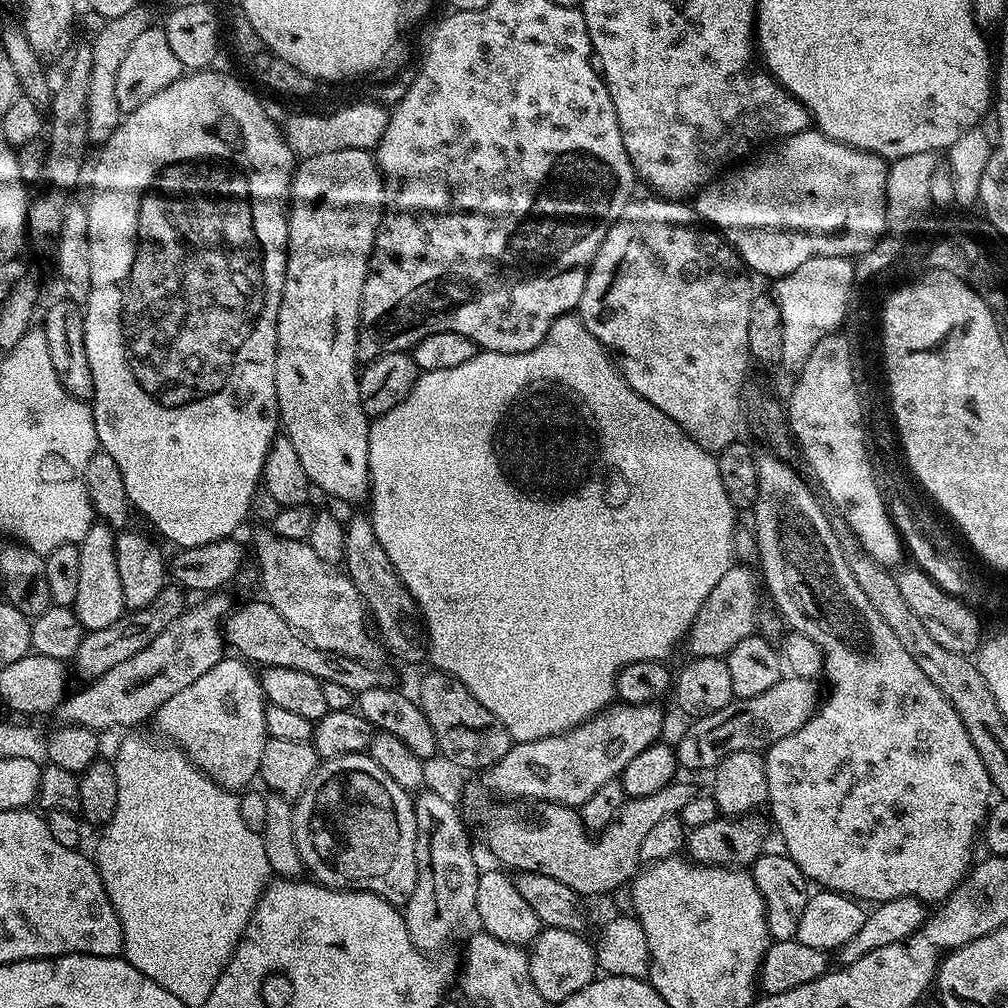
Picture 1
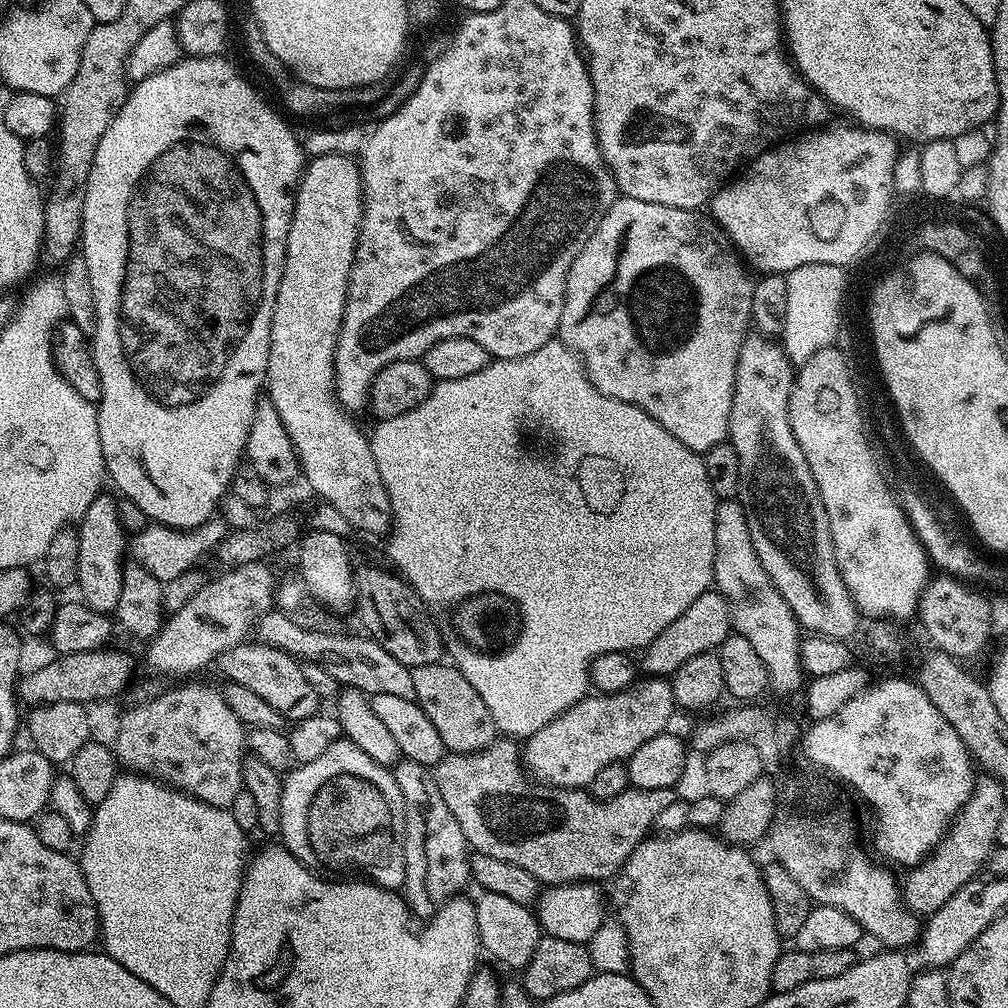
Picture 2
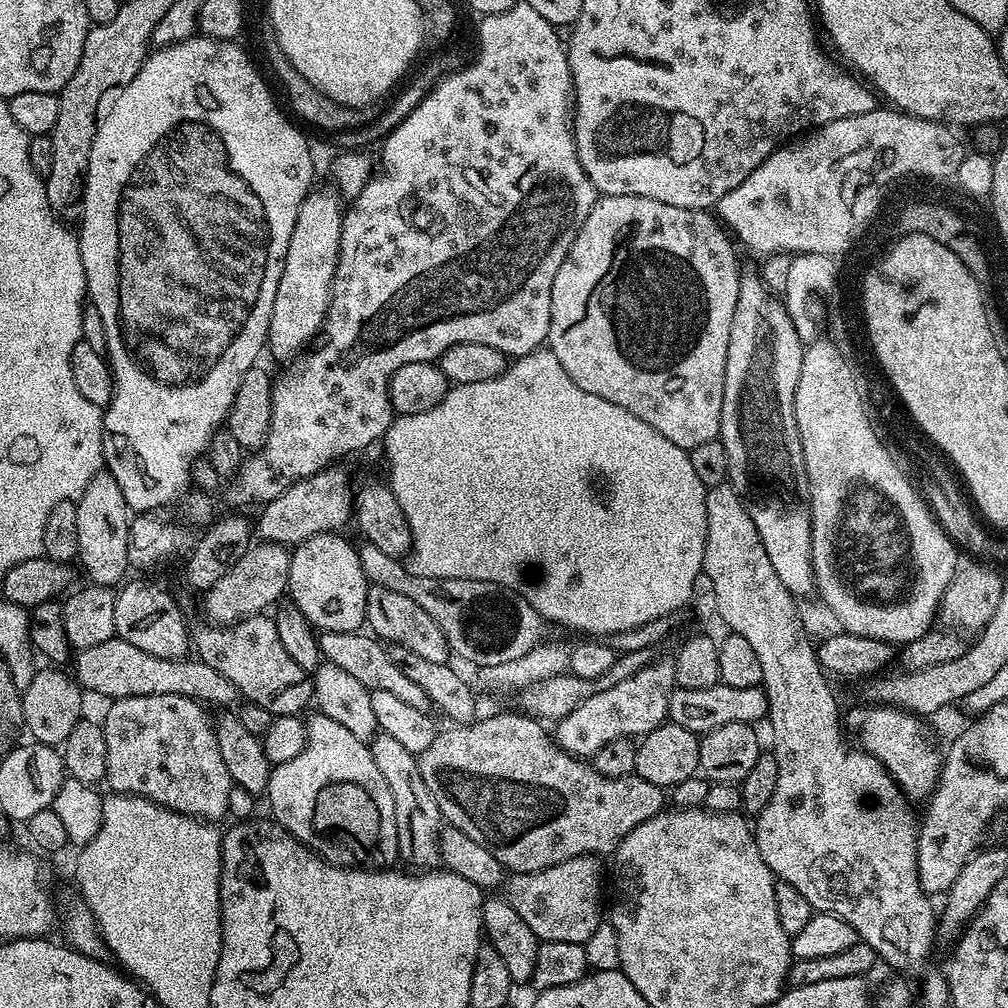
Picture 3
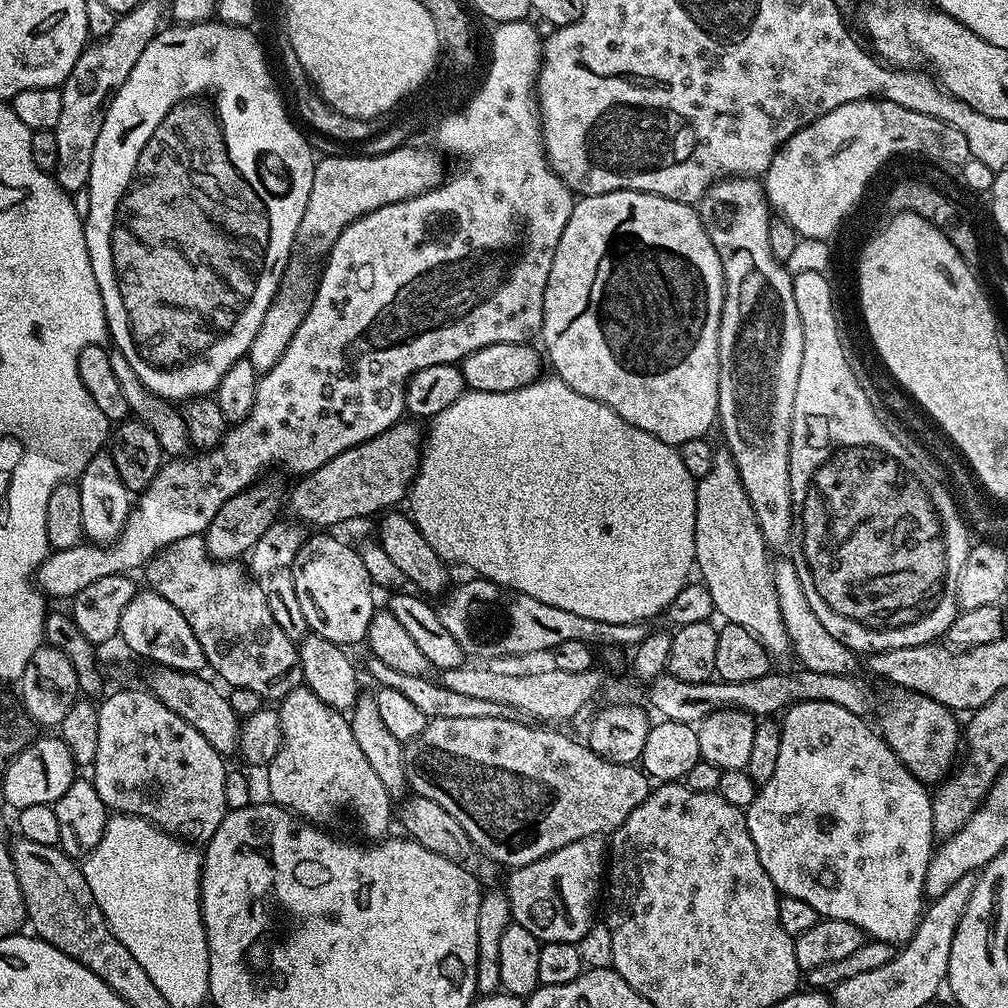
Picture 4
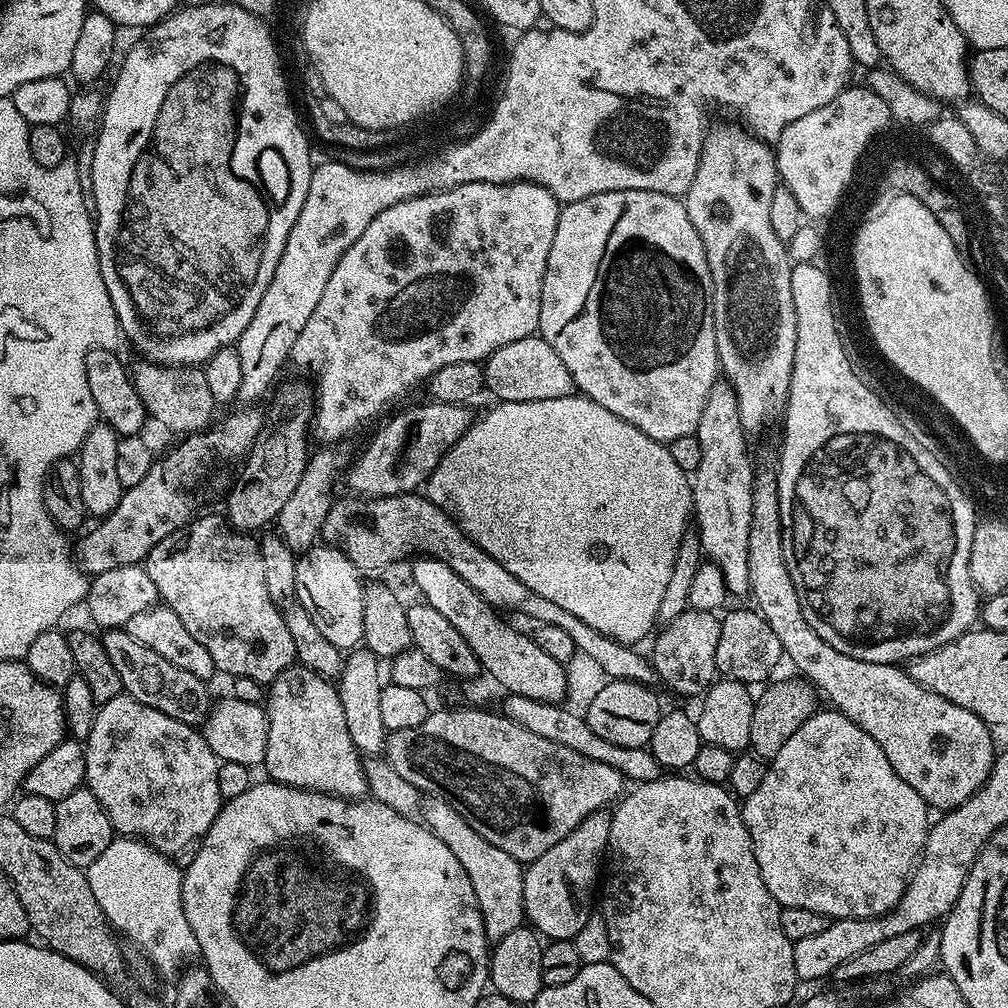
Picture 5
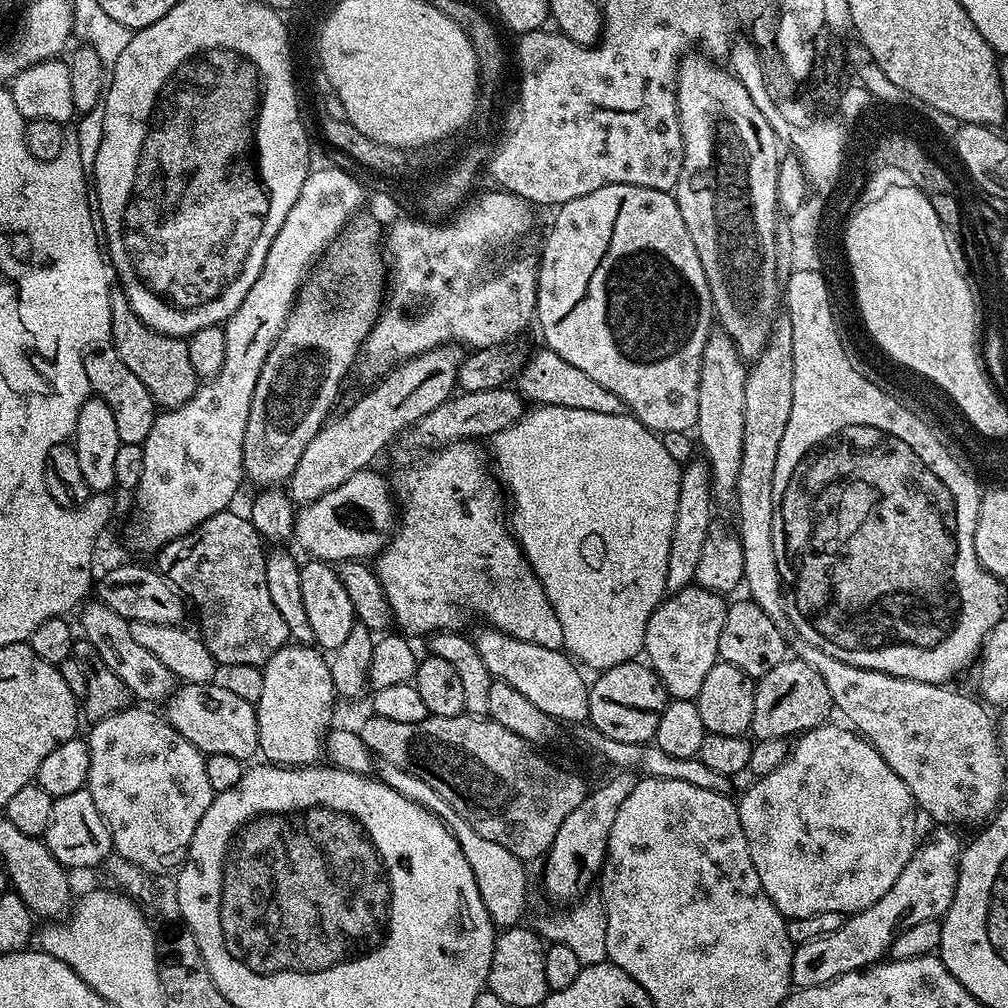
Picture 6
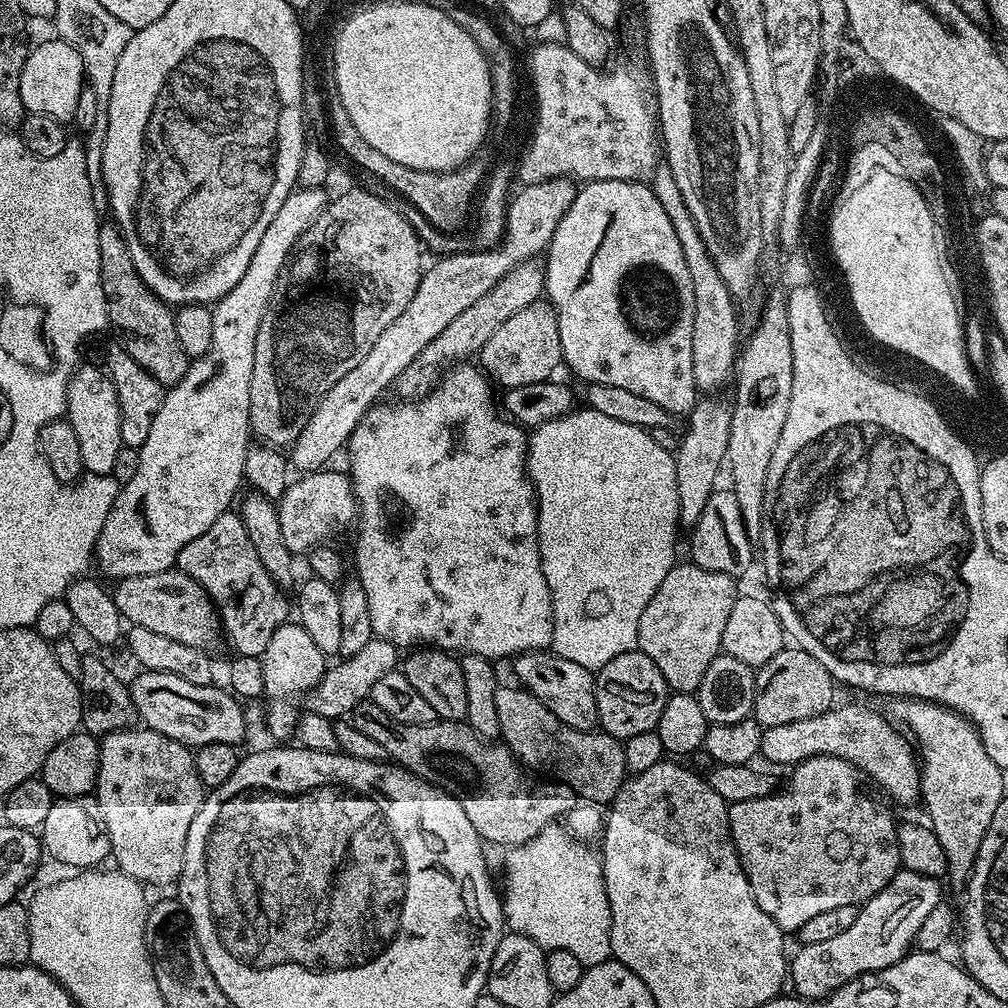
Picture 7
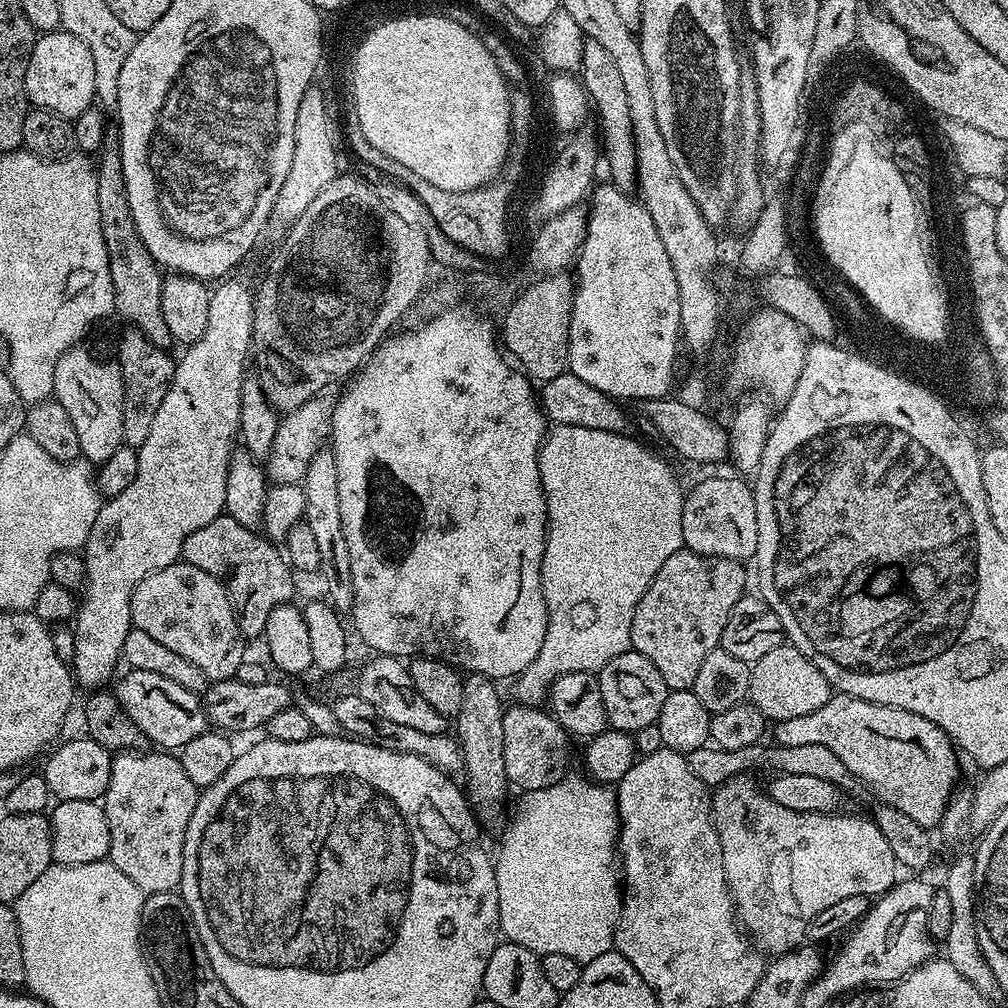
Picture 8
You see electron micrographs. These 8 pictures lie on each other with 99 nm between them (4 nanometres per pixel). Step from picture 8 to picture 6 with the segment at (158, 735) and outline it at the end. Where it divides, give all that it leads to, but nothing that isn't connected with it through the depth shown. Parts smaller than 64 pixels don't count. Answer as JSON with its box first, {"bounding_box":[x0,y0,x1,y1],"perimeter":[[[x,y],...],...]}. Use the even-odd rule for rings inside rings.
{"bounding_box":[166,683,260,762],"perimeter":[[[181,683],[166,701],[166,719],[186,742],[208,756],[230,754],[245,762],[257,755],[260,739],[258,738],[258,718],[256,705],[245,702],[242,698],[230,694],[223,683],[186,684]]]}

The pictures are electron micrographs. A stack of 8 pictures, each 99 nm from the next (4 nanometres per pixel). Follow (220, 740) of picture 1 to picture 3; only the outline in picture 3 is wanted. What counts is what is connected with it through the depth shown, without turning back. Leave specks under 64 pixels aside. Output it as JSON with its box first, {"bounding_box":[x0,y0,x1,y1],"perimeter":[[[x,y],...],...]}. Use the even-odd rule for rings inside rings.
{"bounding_box":[102,694,234,822],"perimeter":[[[150,694],[112,700],[102,719],[106,738],[106,774],[104,780],[112,792],[127,796],[141,796],[184,817],[194,816],[205,822],[220,822],[228,816],[230,790],[234,787],[230,770],[222,762],[213,721],[208,720],[205,705],[178,694]]]}

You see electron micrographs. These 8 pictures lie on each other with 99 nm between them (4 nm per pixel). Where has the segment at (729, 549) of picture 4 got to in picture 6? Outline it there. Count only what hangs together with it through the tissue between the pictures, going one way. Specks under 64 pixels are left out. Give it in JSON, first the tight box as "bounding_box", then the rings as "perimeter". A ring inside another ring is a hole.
{"bounding_box":[694,330,749,501],"perimeter":[[[723,330],[713,331],[702,350],[702,366],[698,378],[698,418],[694,429],[698,448],[712,471],[712,491],[717,497],[731,501],[738,486],[738,470],[742,467],[742,429],[746,426],[746,378],[749,365],[738,354],[732,339]]]}

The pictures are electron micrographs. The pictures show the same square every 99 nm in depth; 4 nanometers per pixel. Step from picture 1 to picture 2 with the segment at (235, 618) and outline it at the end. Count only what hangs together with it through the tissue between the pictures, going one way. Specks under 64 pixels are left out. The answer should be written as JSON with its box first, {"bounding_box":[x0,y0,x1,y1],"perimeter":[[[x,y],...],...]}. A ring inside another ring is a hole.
{"bounding_box":[255,610,416,699],"perimeter":[[[283,610],[267,612],[255,626],[255,639],[295,656],[301,662],[322,666],[322,670],[334,674],[341,686],[357,688],[369,698],[378,694],[394,694],[398,698],[416,699],[408,667],[398,662],[394,654],[382,650],[382,646],[378,646],[378,642],[371,636],[343,636],[340,632],[323,632],[320,628],[307,628],[296,619],[295,615]]]}

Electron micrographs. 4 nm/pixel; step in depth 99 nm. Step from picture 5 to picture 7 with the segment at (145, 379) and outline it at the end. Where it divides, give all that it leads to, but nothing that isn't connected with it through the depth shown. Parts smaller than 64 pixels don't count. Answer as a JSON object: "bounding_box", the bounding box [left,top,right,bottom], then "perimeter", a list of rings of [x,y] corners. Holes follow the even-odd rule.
{"bounding_box":[98,222,190,386],"perimeter":[[[104,222],[100,225],[98,234],[98,254],[100,255],[100,273],[102,274],[102,294],[106,298],[106,310],[108,311],[108,323],[111,331],[116,331],[119,343],[123,344],[126,354],[142,366],[158,382],[165,386],[178,383],[186,374],[190,358],[186,350],[182,350],[178,343],[178,329],[175,328],[176,313],[164,301],[159,300],[152,291],[142,282],[138,270],[134,270],[134,258],[130,258],[130,250],[126,246],[124,236],[116,227],[115,223]]]}

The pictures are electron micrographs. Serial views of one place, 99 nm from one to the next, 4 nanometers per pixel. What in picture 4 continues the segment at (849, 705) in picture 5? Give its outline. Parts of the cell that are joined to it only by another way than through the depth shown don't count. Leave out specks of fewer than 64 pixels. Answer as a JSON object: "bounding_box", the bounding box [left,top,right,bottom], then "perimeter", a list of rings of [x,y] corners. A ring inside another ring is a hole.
{"bounding_box":[772,558,962,786],"perimeter":[[[791,558],[775,561],[772,564],[772,577],[774,578],[774,590],[778,590],[778,607],[782,610],[782,622],[786,622],[788,637],[792,642],[791,649],[801,660],[803,667],[809,672],[818,674],[842,674],[847,676],[855,673],[857,653],[847,648],[822,622],[818,622],[818,614],[814,614],[810,602],[806,598],[806,590],[802,590],[802,578],[798,578],[796,563]],[[906,691],[899,695],[897,700],[889,702],[884,717],[878,723],[879,731],[897,758],[918,779],[923,780],[925,785],[935,786],[949,775],[950,769],[957,763],[962,748],[962,724],[956,721],[958,716],[953,709],[942,706],[942,702],[934,702],[934,698]]]}

